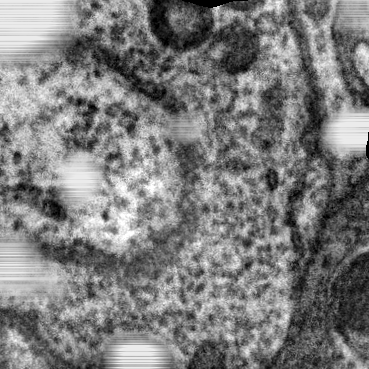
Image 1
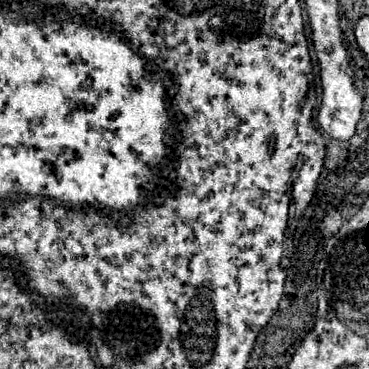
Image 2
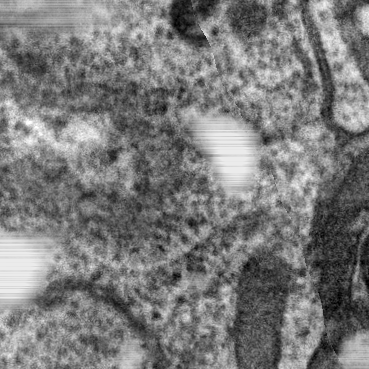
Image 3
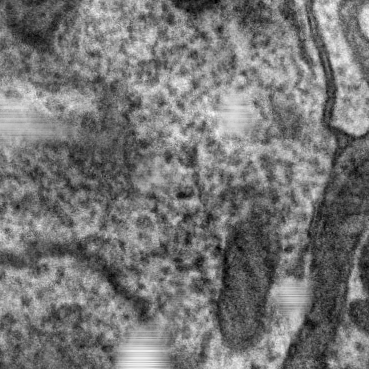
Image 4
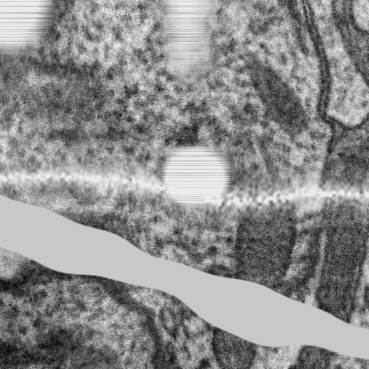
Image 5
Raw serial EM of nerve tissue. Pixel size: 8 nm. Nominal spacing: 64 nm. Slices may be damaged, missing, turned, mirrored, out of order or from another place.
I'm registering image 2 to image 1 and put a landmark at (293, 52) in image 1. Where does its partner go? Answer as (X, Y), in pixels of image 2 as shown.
(298, 24)

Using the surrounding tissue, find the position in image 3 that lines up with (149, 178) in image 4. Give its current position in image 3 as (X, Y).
(160, 207)

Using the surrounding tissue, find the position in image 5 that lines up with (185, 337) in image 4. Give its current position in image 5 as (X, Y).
(185, 358)

